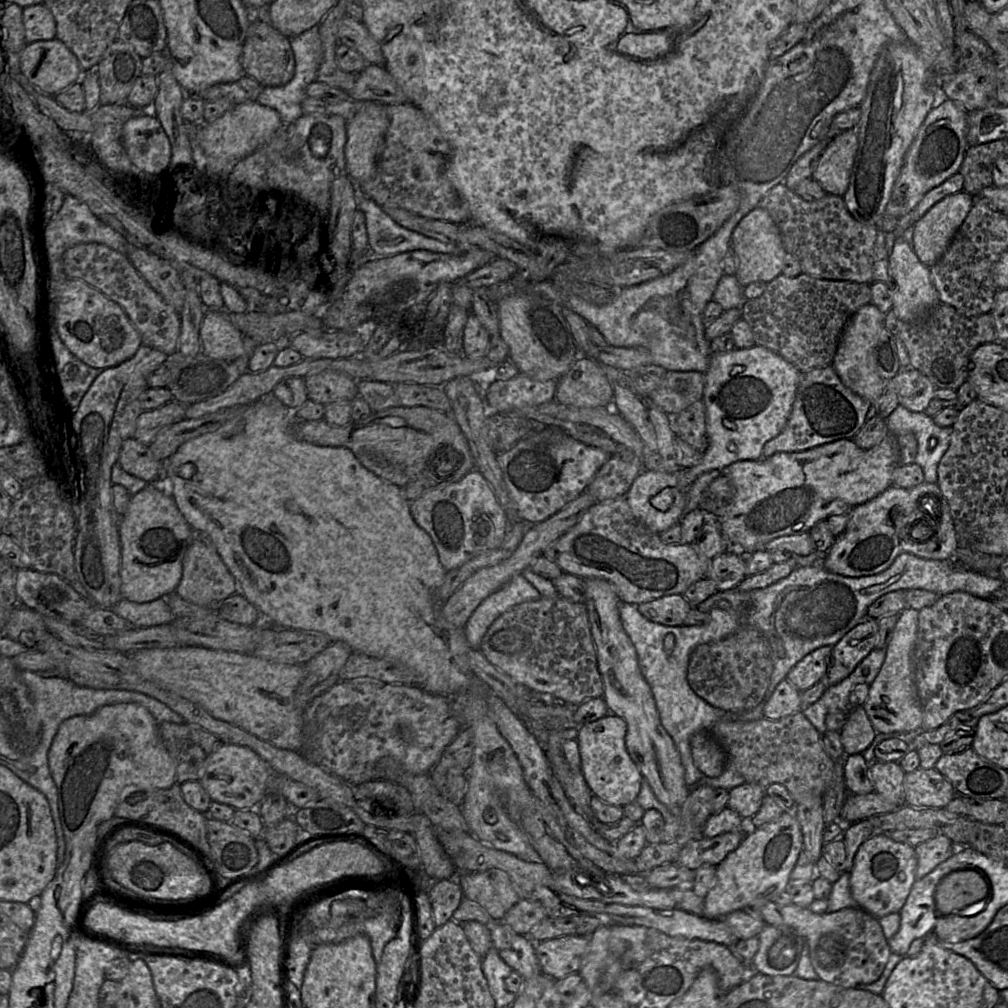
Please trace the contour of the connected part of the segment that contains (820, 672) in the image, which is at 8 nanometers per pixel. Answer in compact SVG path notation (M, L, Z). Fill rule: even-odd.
M823 646L803 657L786 679L800 692L809 689L826 676L833 647Z

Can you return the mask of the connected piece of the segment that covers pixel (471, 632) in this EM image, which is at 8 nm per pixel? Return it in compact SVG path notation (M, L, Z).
M522 573L517 574L485 598L469 617L464 631L470 646L478 649L492 623L510 608L523 602L538 600L541 597L539 591Z

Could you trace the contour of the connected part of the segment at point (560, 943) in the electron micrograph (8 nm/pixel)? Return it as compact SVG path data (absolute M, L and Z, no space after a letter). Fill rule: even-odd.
M563 936L536 943L542 973L554 980L578 973L588 944L589 936Z

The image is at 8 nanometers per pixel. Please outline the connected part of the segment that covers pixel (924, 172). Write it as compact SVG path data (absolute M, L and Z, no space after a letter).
M940 97L935 103L904 156L903 166L885 209L886 216L898 218L907 214L916 207L929 190L959 172L969 147L966 139L967 116L968 112L951 99Z

